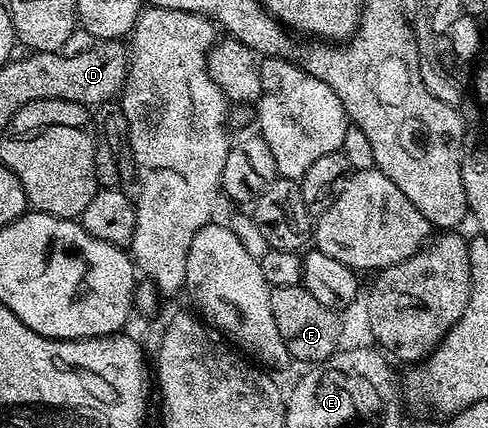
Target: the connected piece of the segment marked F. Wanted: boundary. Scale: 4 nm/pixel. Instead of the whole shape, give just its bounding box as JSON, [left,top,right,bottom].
[270,284,344,364]

